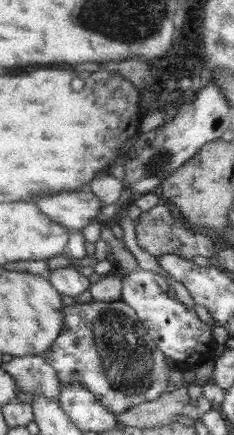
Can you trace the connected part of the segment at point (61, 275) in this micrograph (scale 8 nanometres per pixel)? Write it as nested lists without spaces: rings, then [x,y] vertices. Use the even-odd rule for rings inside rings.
[[[67,265],[50,271],[48,279],[65,296],[80,298],[91,288],[95,278],[89,271],[78,271],[73,265]]]

